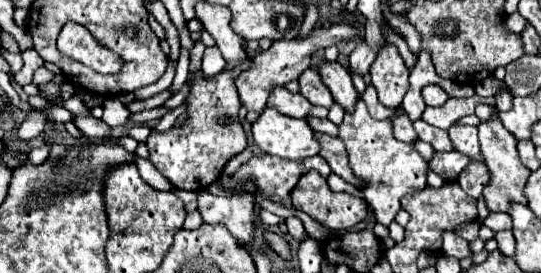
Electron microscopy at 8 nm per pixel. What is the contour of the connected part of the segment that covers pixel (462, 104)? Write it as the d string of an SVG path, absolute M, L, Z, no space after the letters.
M451 97L445 105L441 107L427 107L423 113L423 121L441 127L441 129L449 129L453 123L457 123L461 117L473 113L477 103L495 103L495 97L467 97L467 99L455 99Z

